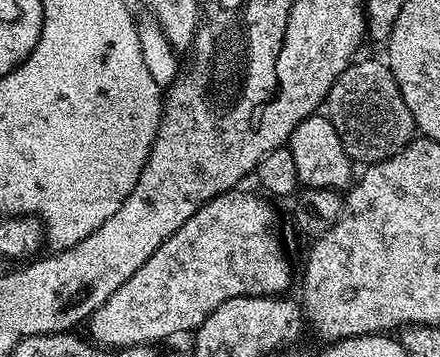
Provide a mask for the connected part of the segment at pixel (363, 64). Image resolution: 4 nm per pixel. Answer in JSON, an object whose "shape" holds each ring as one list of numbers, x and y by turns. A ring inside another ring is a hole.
{"shape":[[381,58,361,59,351,63,332,85,328,96,328,118,336,133,340,133,351,160,369,165,403,151,416,138,416,128,412,109,408,109,400,85,396,85,396,77,392,77,390,64]]}

